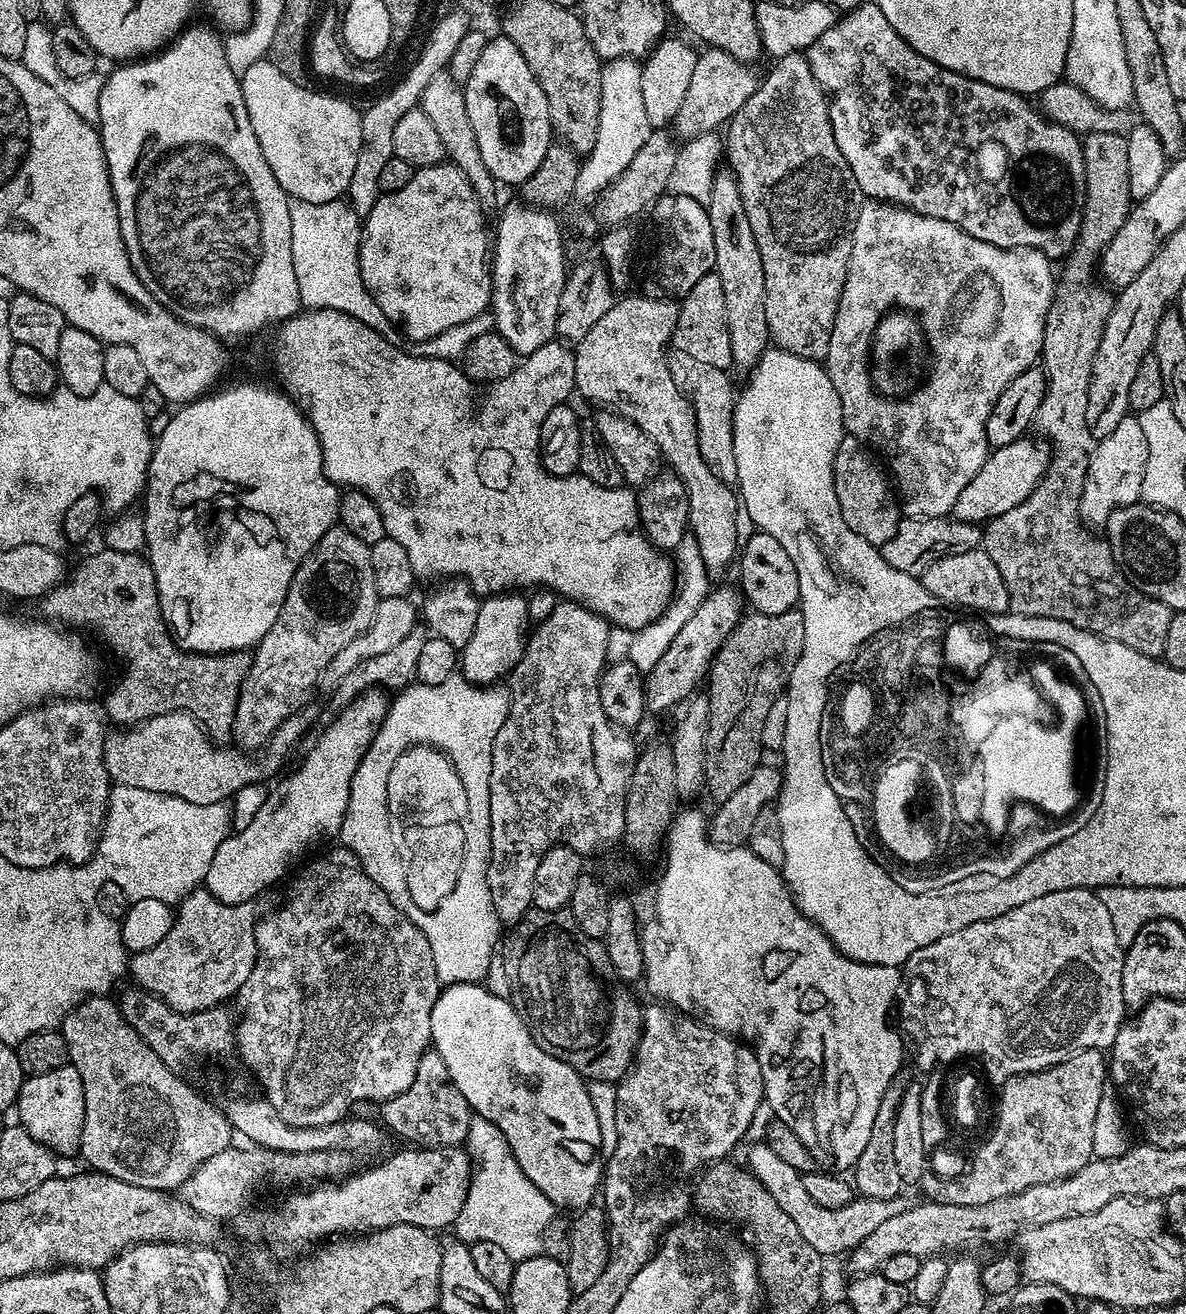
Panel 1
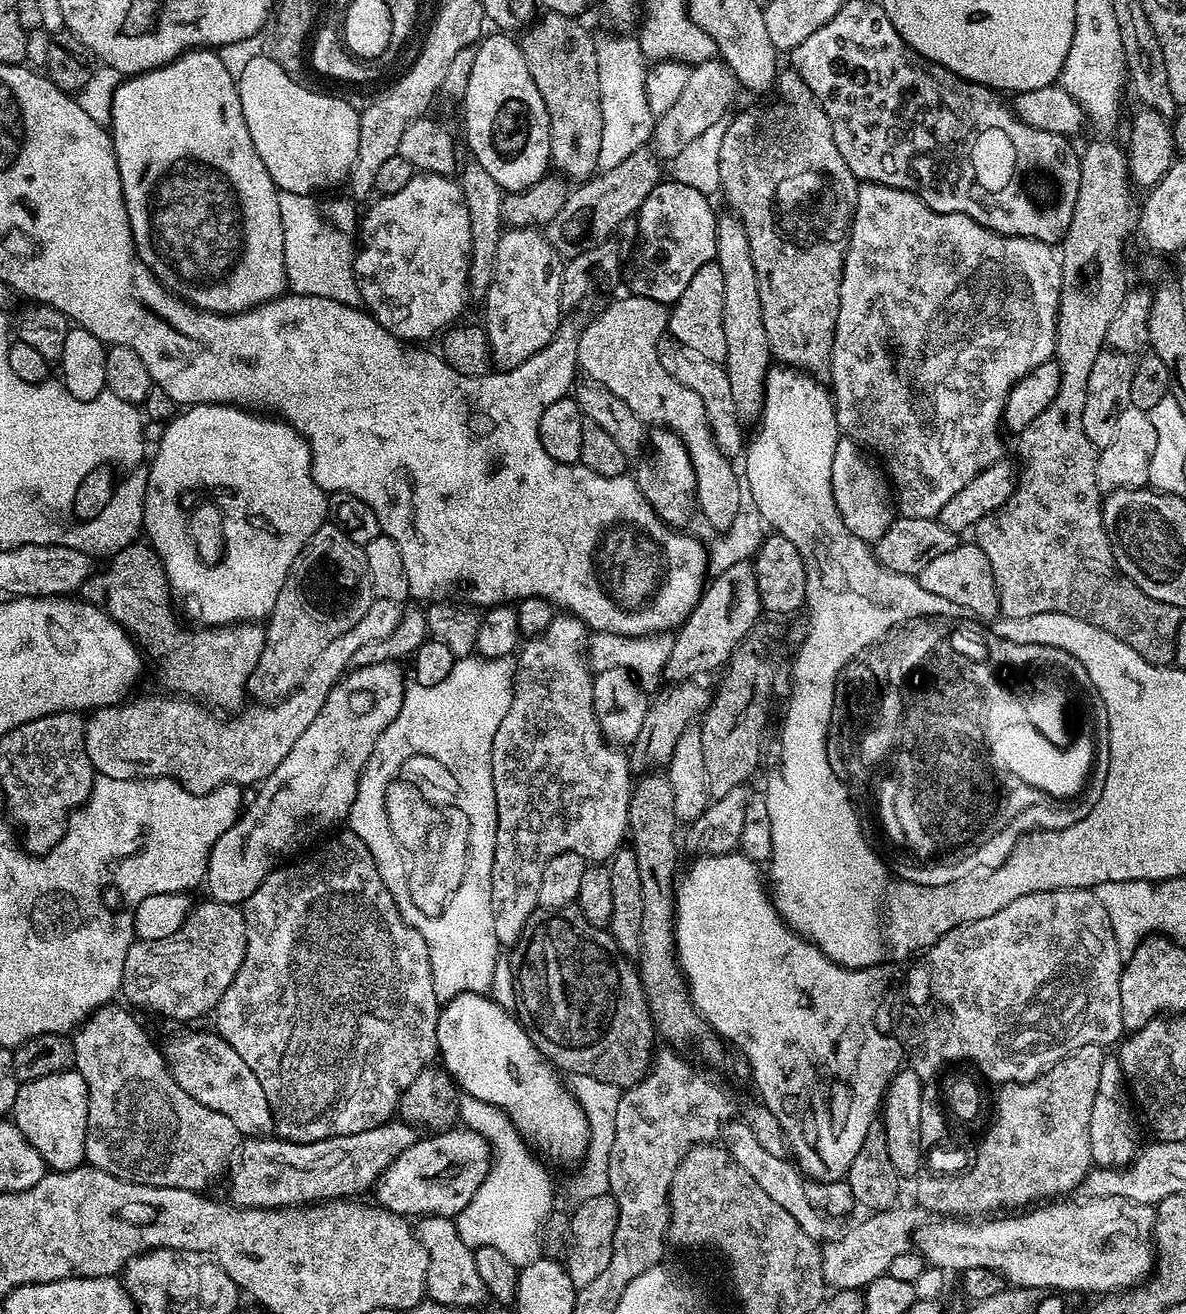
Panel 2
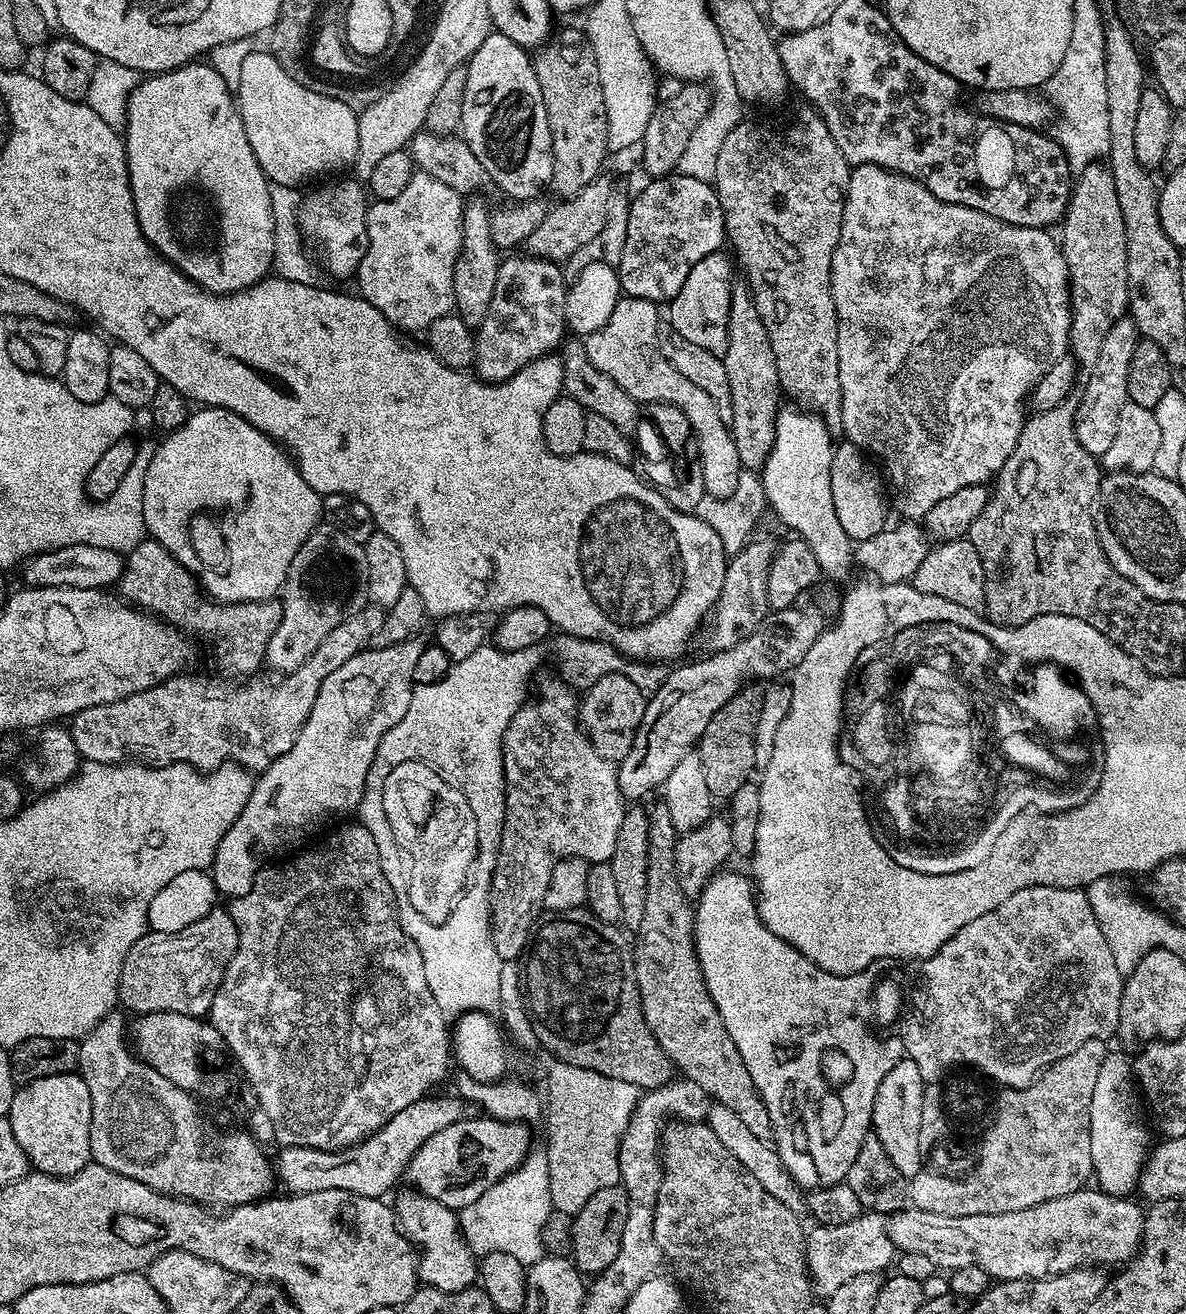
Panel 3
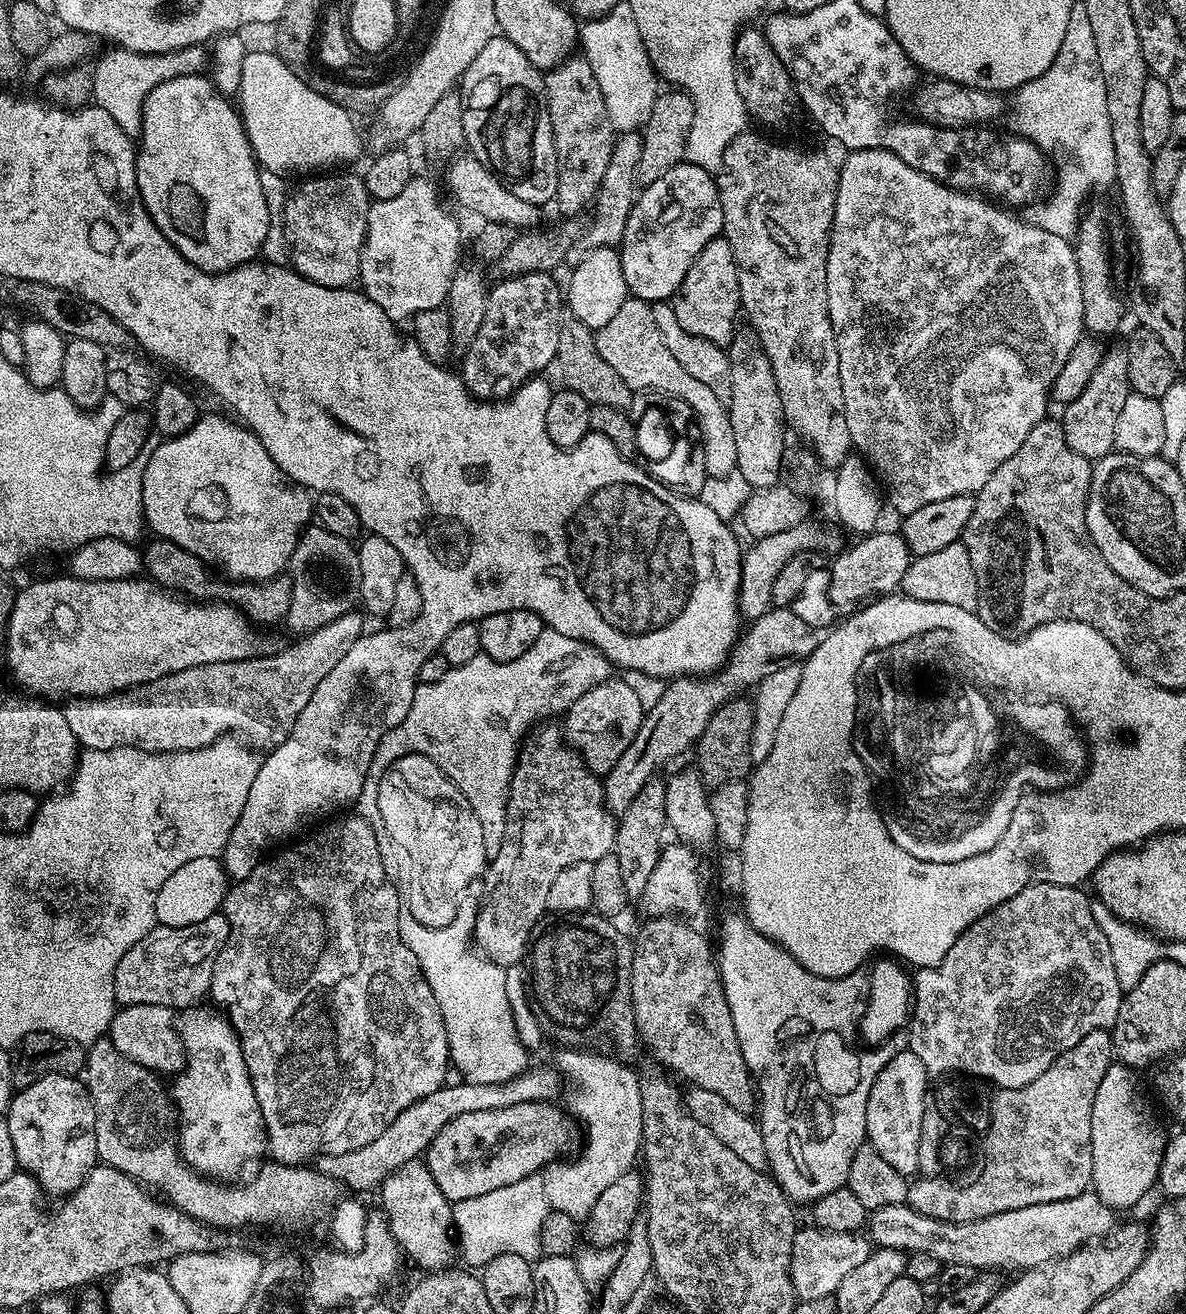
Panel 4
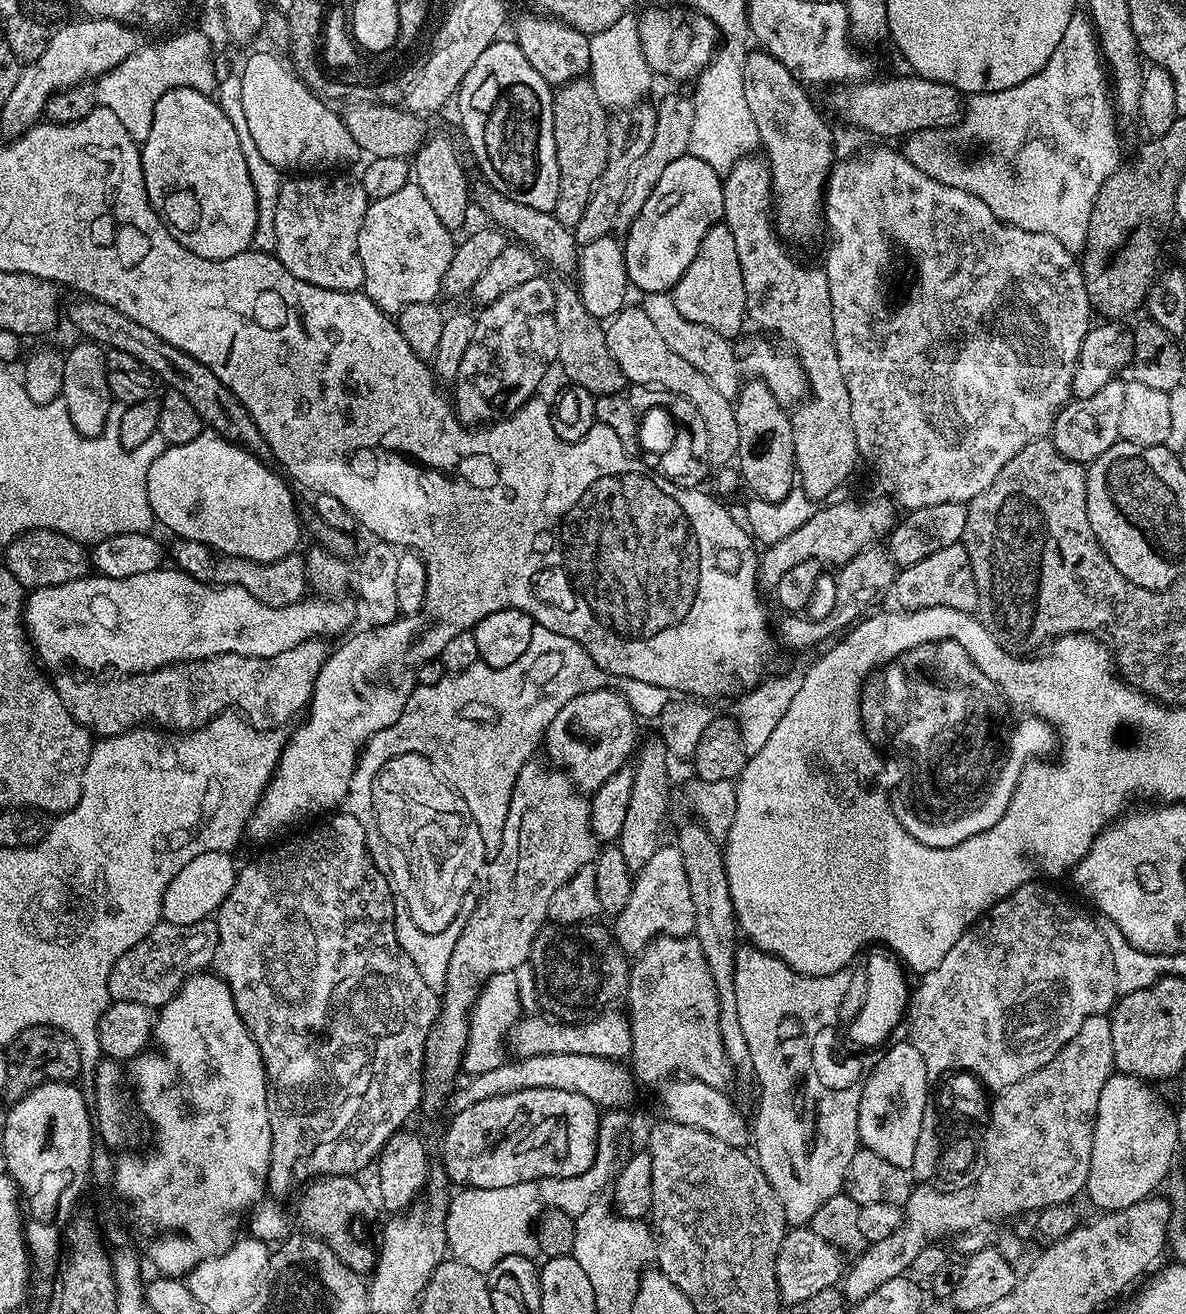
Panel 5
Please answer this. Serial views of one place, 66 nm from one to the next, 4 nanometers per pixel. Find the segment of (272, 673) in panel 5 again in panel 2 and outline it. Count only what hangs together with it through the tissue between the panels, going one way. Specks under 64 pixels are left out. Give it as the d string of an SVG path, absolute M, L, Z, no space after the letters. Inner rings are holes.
M373 599L370 610L366 610L366 618L362 618L358 626L350 626L346 634L334 638L334 642L330 642L330 646L322 650L318 662L310 666L306 678L302 678L296 691L290 693L285 700L267 706L252 706L256 708L249 707L231 718L225 718L209 710L205 705L179 694L144 696L141 700L129 699L127 702L111 704L108 708L97 708L87 717L84 726L86 752L92 766L99 775L106 778L149 780L171 776L179 780L180 785L187 792L193 792L195 796L205 796L223 784L259 786L265 778L274 774L278 762L282 762L282 758L290 754L294 742L298 742L298 738L302 738L302 733L314 723L314 718L322 714L322 706L326 706L330 690L340 681L341 676L349 671L354 654L358 654L362 646L377 644L388 634L394 634L401 615L402 608L397 601Z

